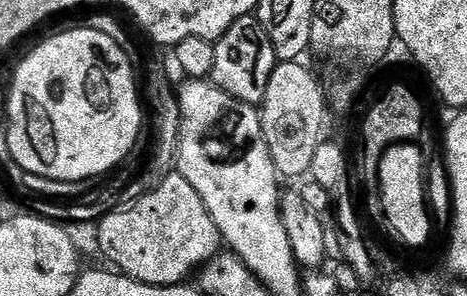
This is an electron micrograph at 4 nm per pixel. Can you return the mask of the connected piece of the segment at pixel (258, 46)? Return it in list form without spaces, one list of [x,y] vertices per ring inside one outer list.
[[[258,16],[242,17],[225,31],[225,35],[215,42],[215,56],[210,82],[221,91],[233,95],[233,99],[241,99],[245,103],[258,106],[265,99],[265,87],[269,87],[269,75],[273,75],[276,67],[273,43],[269,43],[269,35],[265,35],[265,27],[261,27]]]

